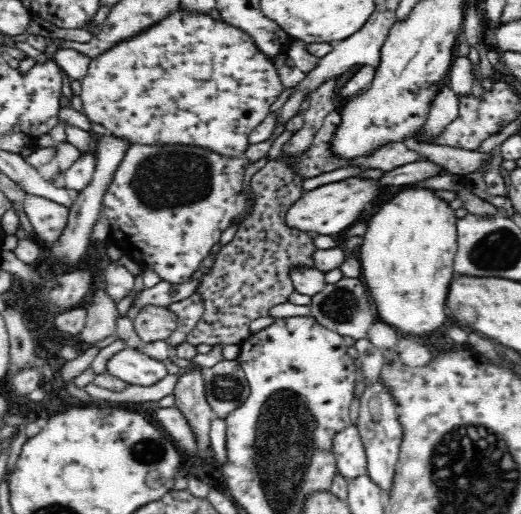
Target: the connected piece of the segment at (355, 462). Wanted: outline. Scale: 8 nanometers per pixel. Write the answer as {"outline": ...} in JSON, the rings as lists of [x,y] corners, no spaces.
{"outline":[[[352,426],[336,433],[333,441],[333,452],[339,475],[350,481],[367,475],[367,457],[365,447],[357,427]]]}

